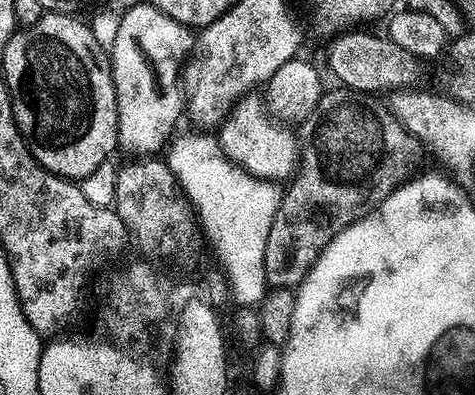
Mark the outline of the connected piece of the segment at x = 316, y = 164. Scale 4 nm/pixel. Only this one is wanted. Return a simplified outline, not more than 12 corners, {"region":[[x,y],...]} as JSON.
{"region":[[323,91],[296,136],[266,279],[301,284],[415,175],[377,95]]}

